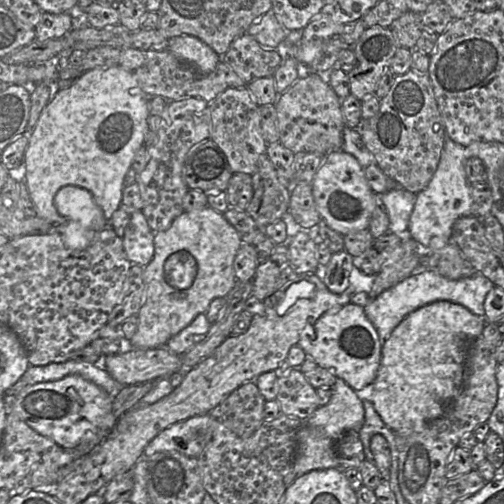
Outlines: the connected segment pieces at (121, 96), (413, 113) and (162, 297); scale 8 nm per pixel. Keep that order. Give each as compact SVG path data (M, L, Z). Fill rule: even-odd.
M113 65L110 67L94 68L87 70L78 77L73 84L64 89L60 89L54 92L53 97L44 107L41 112L40 118L38 119L37 124L32 129L31 132L28 132L28 146L24 154L23 167L20 172L20 176L29 191L30 197L36 207L37 217L47 220L53 225L63 225L67 222L67 219L61 216L54 205L54 197L56 193L64 186L77 186L85 188L93 195L95 202L103 210L105 218L109 221L113 213L121 206L122 203L122 194L124 188L124 178L132 165L132 161L138 149L145 145L146 138L149 131L148 117L149 117L149 96L147 96L141 89L137 78L125 70L119 65Z
M412 69L396 75L389 92L380 100L377 114L361 119L357 130L386 175L405 190L420 192L432 179L445 142L445 124L429 76Z
M210 206L184 211L163 231L155 232L155 252L152 260L143 268L145 299L138 317L135 334L129 346L138 349L166 347L168 340L187 327L199 314L206 313L213 299L226 297L236 284L233 262L242 244L241 237L223 213Z

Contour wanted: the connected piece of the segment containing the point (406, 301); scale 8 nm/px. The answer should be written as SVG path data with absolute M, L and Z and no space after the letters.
M435 270L412 273L403 281L384 290L376 298L370 299L365 292L351 296L350 303L360 305L377 330L381 343L387 340L394 328L411 312L432 301L450 301L460 304L473 314L485 318L484 301L495 285L484 275L477 272L471 277L451 280L443 277Z

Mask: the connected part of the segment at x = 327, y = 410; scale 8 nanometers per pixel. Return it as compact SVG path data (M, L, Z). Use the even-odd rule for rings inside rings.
M337 378L331 387L332 396L328 404L319 406L308 417L296 435L296 456L294 472L297 477L313 470L339 469L339 456L336 451L338 441L348 431L359 432L364 422L362 400L344 380Z

